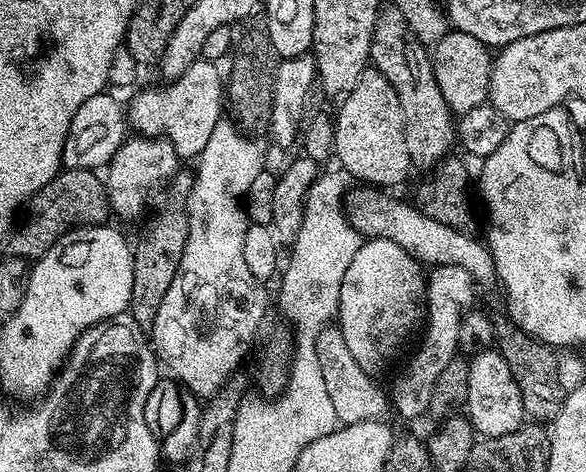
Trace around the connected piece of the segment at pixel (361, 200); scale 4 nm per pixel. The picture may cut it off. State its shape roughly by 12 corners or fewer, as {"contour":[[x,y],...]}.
{"contour":[[377,188],[348,195],[349,222],[426,267],[469,266],[494,285],[489,247]]}

